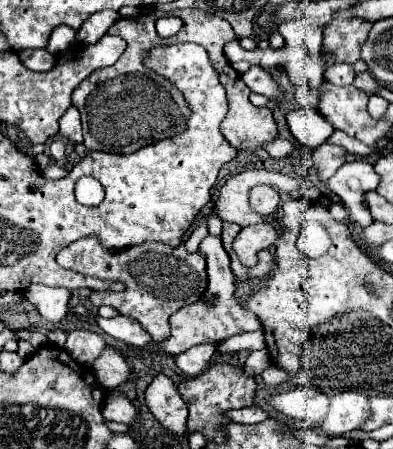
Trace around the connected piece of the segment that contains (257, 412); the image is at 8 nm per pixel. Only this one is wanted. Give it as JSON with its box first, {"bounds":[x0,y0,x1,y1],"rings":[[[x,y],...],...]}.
{"bounds":[228,406,268,424],"rings":[[[250,406],[250,408],[240,408],[240,410],[230,410],[228,416],[232,422],[238,422],[238,424],[258,424],[268,418],[268,412],[264,408]]]}

